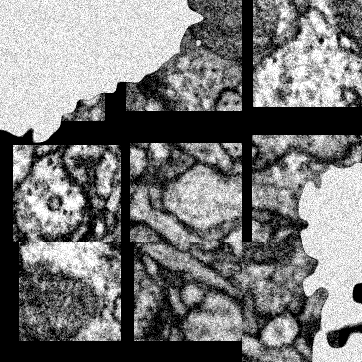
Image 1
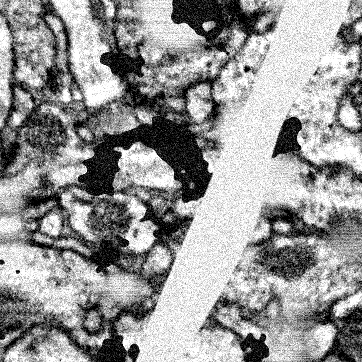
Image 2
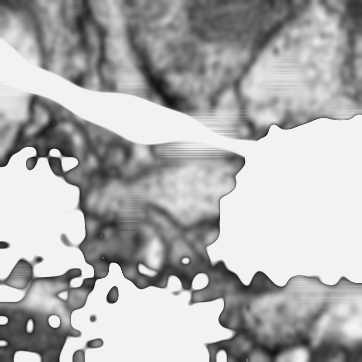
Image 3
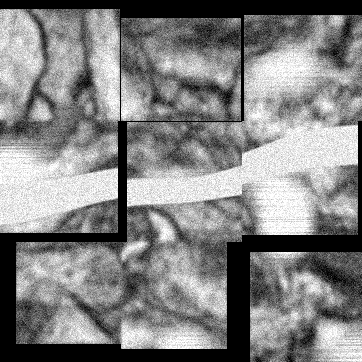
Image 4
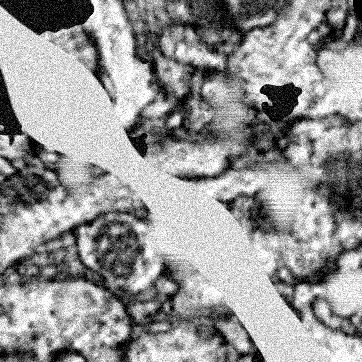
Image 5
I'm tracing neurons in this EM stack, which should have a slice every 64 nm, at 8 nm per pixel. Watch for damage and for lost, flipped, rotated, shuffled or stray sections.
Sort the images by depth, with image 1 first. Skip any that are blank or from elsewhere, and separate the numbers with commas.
1, 3, 2, 5, 4

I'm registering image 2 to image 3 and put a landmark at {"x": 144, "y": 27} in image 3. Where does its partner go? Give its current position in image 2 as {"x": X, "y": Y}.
{"x": 114, "y": 18}

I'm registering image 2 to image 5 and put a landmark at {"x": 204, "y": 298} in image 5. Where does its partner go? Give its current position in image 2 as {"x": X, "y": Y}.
{"x": 232, "y": 301}

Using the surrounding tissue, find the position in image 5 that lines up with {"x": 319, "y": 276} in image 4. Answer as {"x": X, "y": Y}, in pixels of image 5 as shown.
{"x": 331, "y": 206}

